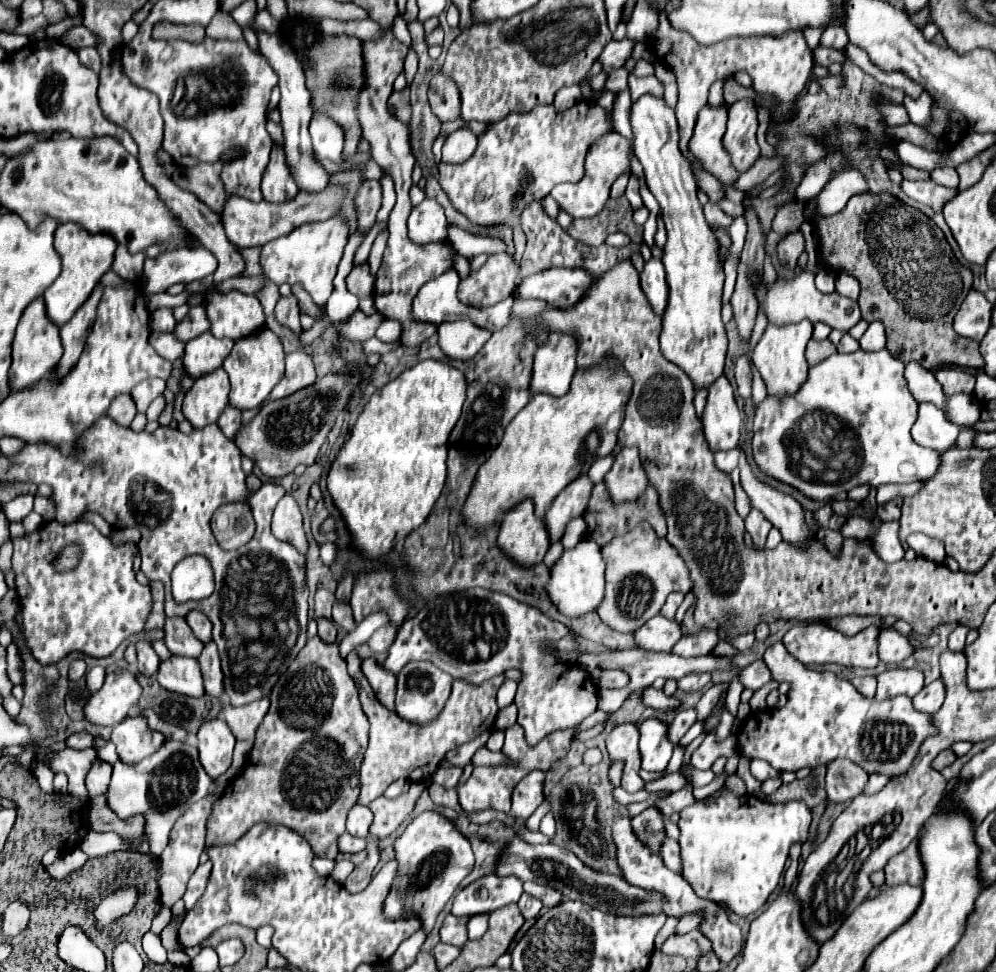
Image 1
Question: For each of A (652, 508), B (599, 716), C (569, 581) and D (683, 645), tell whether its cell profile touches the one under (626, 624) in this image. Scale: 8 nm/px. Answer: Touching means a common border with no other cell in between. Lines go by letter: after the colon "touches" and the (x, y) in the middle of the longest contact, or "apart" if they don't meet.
A: touches (634, 527)
B: apart
C: touches (604, 578)
D: apart

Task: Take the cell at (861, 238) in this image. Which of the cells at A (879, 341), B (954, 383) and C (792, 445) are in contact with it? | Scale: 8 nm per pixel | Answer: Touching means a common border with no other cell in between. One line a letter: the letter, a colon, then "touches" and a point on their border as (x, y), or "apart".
A: touches (884, 329)
B: touches (943, 366)
C: touches (893, 356)

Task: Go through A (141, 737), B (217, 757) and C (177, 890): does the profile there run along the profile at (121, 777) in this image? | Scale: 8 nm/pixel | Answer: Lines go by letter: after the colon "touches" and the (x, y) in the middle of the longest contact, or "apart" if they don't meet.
A: touches (144, 757)
B: touches (201, 763)
C: touches (174, 822)

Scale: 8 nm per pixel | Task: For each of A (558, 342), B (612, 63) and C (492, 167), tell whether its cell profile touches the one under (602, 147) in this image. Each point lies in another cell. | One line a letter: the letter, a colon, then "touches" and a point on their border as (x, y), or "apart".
A: apart
B: apart
C: touches (583, 163)

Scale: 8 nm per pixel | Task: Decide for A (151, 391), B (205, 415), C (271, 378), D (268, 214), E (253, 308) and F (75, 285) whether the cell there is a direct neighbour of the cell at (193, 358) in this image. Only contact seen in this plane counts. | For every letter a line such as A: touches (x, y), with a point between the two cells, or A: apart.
A: apart
B: touches (208, 373)
C: touches (229, 354)
D: apart
E: touches (221, 337)
F: apart

